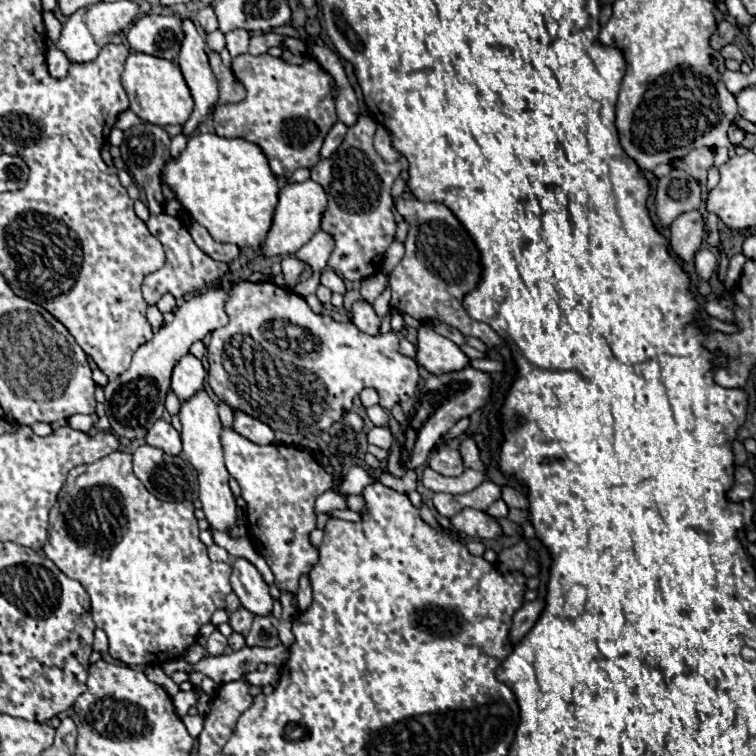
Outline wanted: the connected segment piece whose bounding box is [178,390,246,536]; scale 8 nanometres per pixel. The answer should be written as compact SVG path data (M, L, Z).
M206 390L196 392L194 396L190 396L188 400L182 402L178 418L182 422L182 444L184 444L184 456L186 460L194 466L194 470L198 472L198 482L200 482L200 500L202 500L202 510L206 514L206 520L210 522L212 528L216 530L224 530L230 536L246 536L244 528L236 526L236 502L234 496L230 492L228 480L230 474L224 466L224 458L222 458L222 446L220 446L220 432L222 432L222 424L218 418L218 408L214 404L214 400L208 396Z

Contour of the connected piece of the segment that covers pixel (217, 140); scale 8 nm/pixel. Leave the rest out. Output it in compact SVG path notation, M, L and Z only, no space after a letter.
M194 134L192 138L188 138L188 146L176 158L170 158L166 162L162 170L162 182L174 192L188 214L210 232L216 242L230 242L240 248L258 248L266 238L278 202L278 182L268 166L266 156L256 144L250 144L242 138L228 140L218 134Z

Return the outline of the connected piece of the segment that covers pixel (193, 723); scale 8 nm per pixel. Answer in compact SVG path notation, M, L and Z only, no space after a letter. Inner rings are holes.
M196 714L196 716L184 716L182 718L182 722L184 722L184 726L186 726L186 730L188 730L188 734L192 736L192 738L196 738L200 732L202 732L202 722L204 722L204 718L200 716L200 714Z

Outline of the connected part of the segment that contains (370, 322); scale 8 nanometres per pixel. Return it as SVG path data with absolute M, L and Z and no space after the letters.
M360 298L360 300L356 300L356 302L352 304L352 316L350 316L350 320L352 320L362 332L372 334L372 336L378 334L380 318L376 316L372 304L366 302L364 298Z

